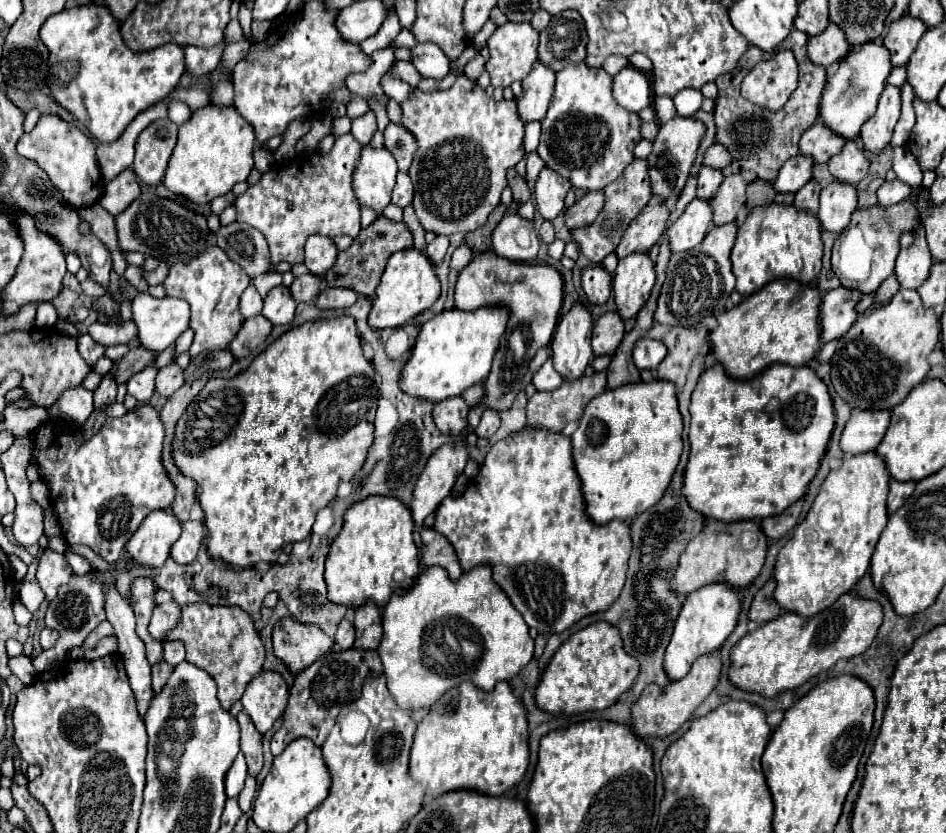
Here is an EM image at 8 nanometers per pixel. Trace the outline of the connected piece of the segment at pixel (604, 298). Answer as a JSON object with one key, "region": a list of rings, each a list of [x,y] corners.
{"region":[[[585,267],[583,271],[583,291],[591,305],[601,307],[609,301],[611,295],[611,277],[605,269]]]}

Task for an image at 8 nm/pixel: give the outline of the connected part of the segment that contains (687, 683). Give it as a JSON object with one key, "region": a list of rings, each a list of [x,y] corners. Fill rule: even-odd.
{"region":[[[711,653],[711,655],[701,655],[695,659],[691,671],[677,681],[671,681],[665,687],[659,685],[647,685],[639,697],[639,701],[633,705],[633,729],[641,739],[647,737],[665,737],[675,733],[691,715],[693,711],[707,699],[707,695],[717,687],[719,677],[721,677],[721,669],[723,669],[723,661],[719,657],[719,653]],[[657,717],[661,717],[659,725],[657,725]]]}

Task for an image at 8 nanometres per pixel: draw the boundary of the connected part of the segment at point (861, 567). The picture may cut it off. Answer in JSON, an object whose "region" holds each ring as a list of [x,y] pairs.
{"region":[[[875,451],[847,455],[843,465],[827,475],[807,517],[779,551],[775,565],[775,601],[783,609],[803,617],[815,615],[839,595],[851,591],[865,575],[879,535],[887,525],[889,479],[885,459]]]}

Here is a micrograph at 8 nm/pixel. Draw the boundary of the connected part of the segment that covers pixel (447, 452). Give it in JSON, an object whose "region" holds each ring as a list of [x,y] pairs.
{"region":[[[463,441],[445,443],[429,457],[415,485],[413,501],[409,505],[417,529],[423,525],[425,517],[433,513],[441,505],[441,501],[449,495],[453,483],[463,473],[467,459],[469,453]]]}

